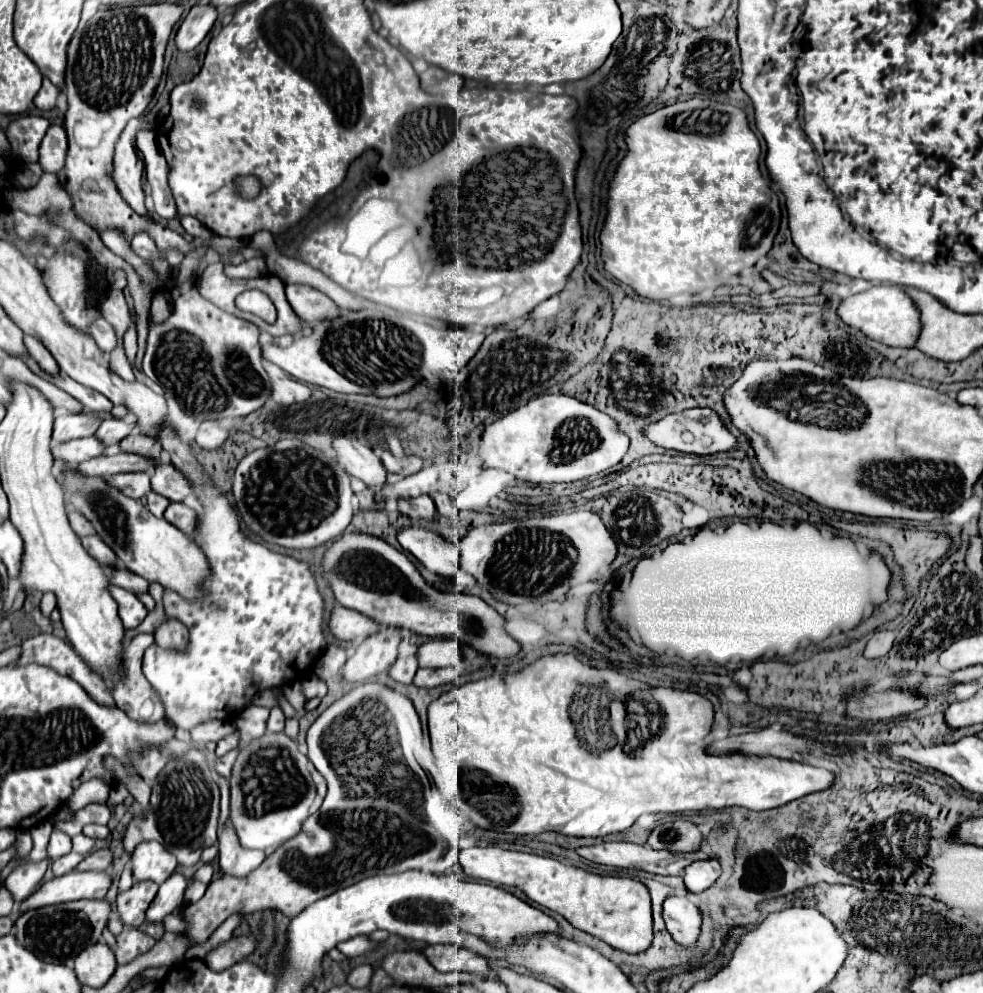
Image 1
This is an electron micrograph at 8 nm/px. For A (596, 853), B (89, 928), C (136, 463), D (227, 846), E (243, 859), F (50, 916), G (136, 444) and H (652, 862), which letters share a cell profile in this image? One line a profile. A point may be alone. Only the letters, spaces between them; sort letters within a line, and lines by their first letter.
A H
B F
C
D E
G

